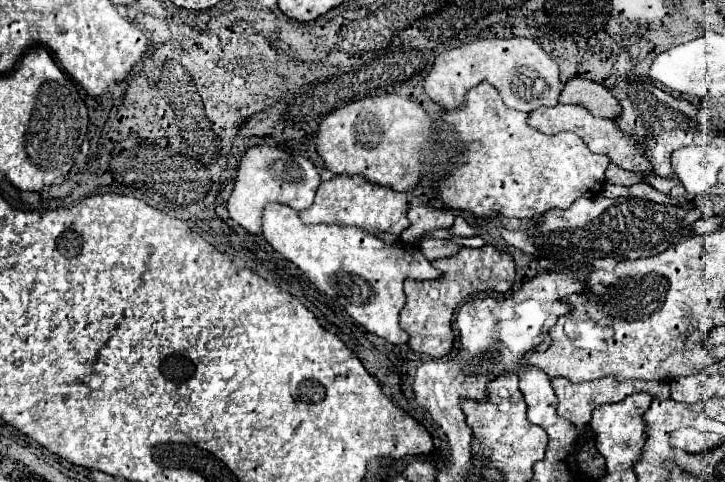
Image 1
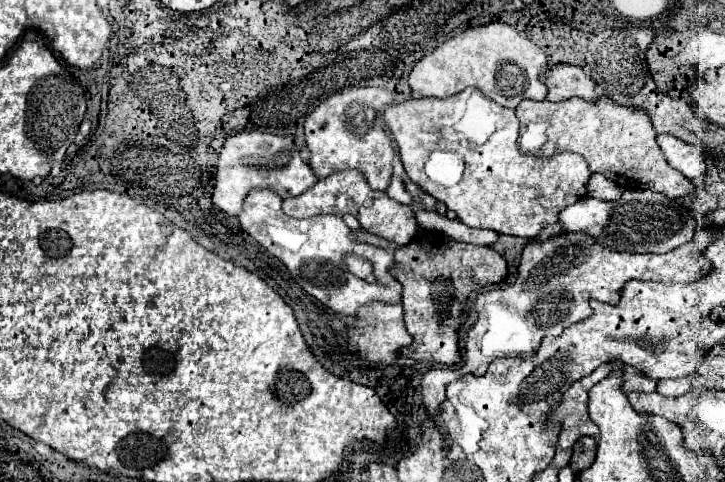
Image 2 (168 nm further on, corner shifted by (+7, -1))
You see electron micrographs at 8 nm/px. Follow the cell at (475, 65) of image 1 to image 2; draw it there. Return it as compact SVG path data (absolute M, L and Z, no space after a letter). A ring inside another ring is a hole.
M490 22L484 26L466 28L464 32L442 42L434 52L426 54L412 68L408 82L412 94L448 98L462 92L468 86L476 86L506 108L516 108L520 100L544 100L546 86L540 82L540 70L548 66L546 54L528 38L518 34L518 30L504 22Z

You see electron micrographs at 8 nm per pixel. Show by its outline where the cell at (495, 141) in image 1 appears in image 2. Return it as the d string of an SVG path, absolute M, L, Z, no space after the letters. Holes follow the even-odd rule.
M476 88L462 90L460 94L454 94L454 96L444 98L444 100L440 100L440 98L410 98L410 100L404 100L404 102L390 104L384 110L384 120L386 120L390 132L396 138L396 144L400 148L400 158L402 158L402 164L404 164L404 170L406 170L408 178L412 182L416 182L418 186L422 186L436 200L442 200L446 204L446 208L454 210L458 214L458 218L470 228L490 228L490 230L496 230L498 234L510 234L510 236L520 236L520 238L530 240L530 238L536 238L544 226L558 222L558 214L566 206L570 206L570 204L574 204L574 202L578 202L580 198L586 196L586 182L588 182L592 172L588 172L588 164L584 162L584 158L580 158L580 154L564 152L564 154L556 154L554 158L536 158L536 156L530 156L530 154L522 154L518 144L516 144L516 140L518 140L518 118L514 114L514 110L492 102L490 98L480 94L480 90L476 90Z

